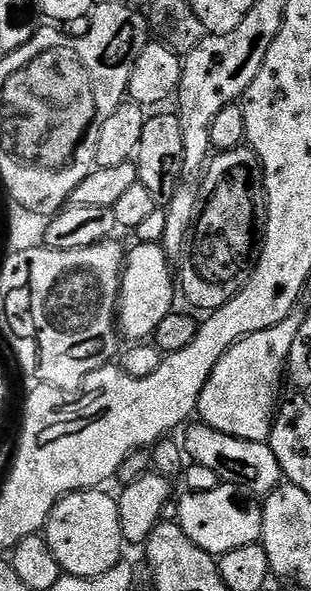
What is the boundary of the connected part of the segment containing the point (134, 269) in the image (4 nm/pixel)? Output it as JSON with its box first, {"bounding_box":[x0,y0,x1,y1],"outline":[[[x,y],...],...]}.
{"bounding_box":[117,243,177,343],"outline":[[[158,243],[134,244],[134,248],[128,250],[124,260],[123,275],[120,279],[119,298],[117,300],[117,329],[119,333],[131,343],[144,342],[154,336],[158,325],[161,325],[165,317],[171,315],[174,310],[175,295],[177,299],[177,283],[173,281],[171,273],[171,261]]]}

